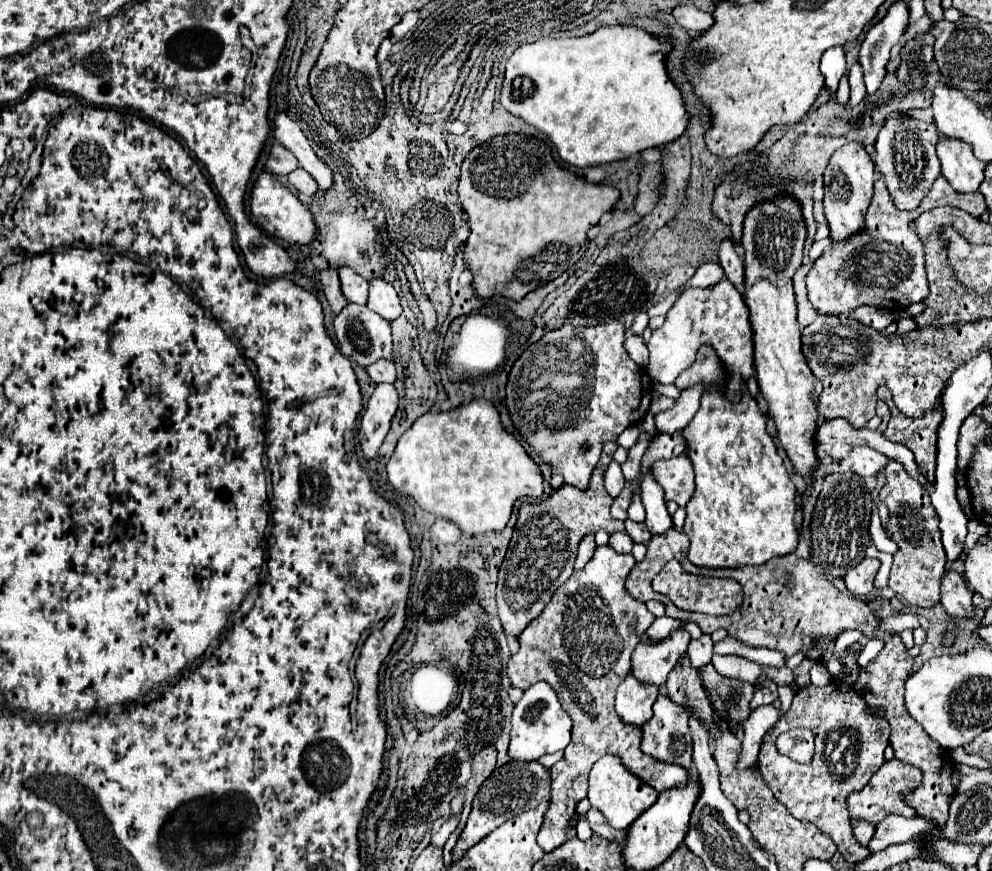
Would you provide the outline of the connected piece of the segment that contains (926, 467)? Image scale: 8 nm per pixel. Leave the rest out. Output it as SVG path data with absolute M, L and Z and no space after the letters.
M879 387L877 397L883 399L891 409L891 421L885 429L885 437L903 443L907 449L913 451L919 473L935 487L935 455L937 455L937 427L943 419L941 405L933 409L933 413L923 415L921 419L909 419L905 417L897 405L893 403L893 395L889 387Z

